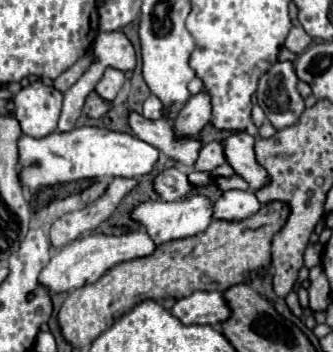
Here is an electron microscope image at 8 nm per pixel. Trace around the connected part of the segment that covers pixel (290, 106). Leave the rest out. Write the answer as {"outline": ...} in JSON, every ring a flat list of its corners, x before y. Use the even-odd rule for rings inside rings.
{"outline":[[275,62,259,80,257,104,273,128,281,130,299,122,305,110,303,98,297,92,297,76,291,62]]}

